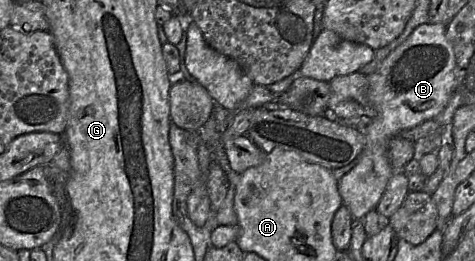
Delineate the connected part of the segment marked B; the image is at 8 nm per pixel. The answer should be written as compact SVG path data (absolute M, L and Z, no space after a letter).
M447 23L419 25L402 44L382 61L375 72L367 75L368 97L375 110L375 115L364 128L366 143L362 153L357 157L357 164L338 181L338 190L343 204L349 208L355 219L363 219L369 211L377 207L387 183L394 173L388 157L391 139L422 122L433 120L446 107L456 91L456 58L446 32Z

